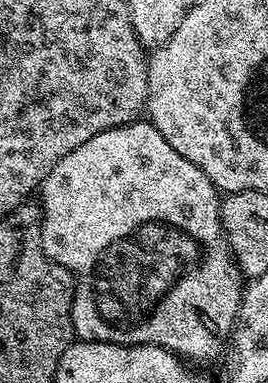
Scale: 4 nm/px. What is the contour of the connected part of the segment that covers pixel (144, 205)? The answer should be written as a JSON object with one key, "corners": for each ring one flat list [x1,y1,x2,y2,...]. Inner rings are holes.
{"corners":[[149,121,125,123,119,127,108,129,104,133,96,133,96,137,92,137,92,141,84,141,84,145,76,145,76,149,72,149,72,153,68,153,68,157,61,159,56,166,47,173,46,179,40,188,40,196,41,195,40,222,42,225,42,248,44,249,44,253,52,261,56,261,61,267,68,269,74,274,74,312,72,313,72,325,74,326,75,336,77,336,79,340,87,343,119,343,120,345,128,345,129,347,135,347,136,345,156,345,157,347,163,347,165,351,170,351,183,360,189,361,191,364,206,363,209,359,217,357,218,350,224,347,224,344,231,338,234,330,234,321,238,318,238,306,242,303,244,279,236,270,236,264,226,242,226,236,222,234,222,214,220,212,220,192,218,188,214,186,214,182,210,180,199,167,192,165,192,161,180,157,180,153,176,153,176,149,172,149,172,145,168,145,168,141,164,141,164,137,154,128,153,123]]}

